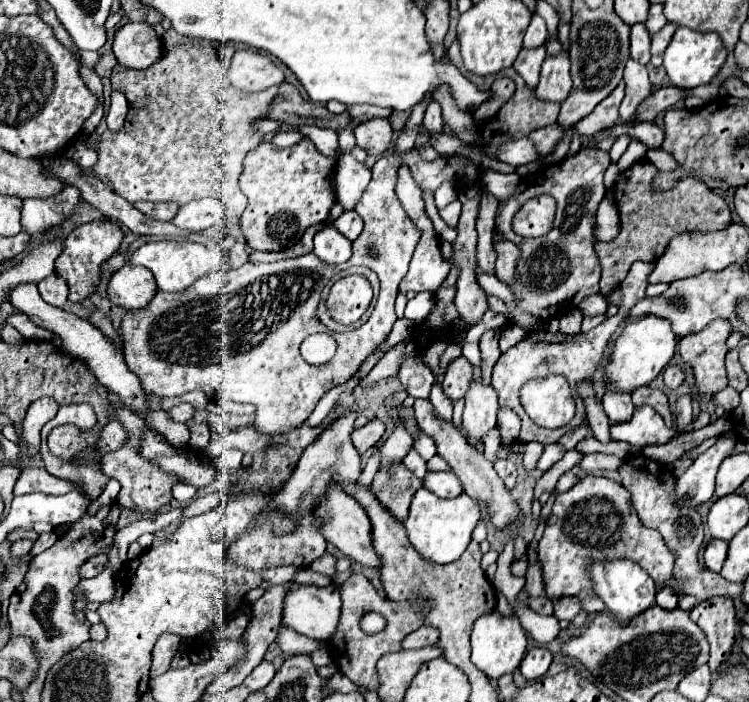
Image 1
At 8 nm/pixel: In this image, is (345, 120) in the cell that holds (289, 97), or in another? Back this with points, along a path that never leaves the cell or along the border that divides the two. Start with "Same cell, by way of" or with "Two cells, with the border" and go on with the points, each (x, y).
Same cell, by way of (336, 118)

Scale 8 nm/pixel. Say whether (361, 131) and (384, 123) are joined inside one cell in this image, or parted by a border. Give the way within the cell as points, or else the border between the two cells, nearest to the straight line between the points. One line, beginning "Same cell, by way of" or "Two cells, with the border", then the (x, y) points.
Same cell, by way of (373, 130)

